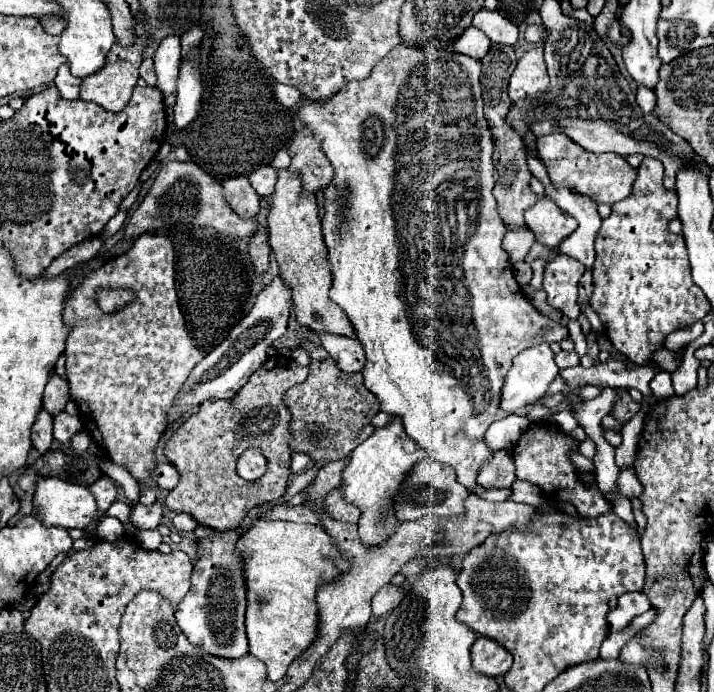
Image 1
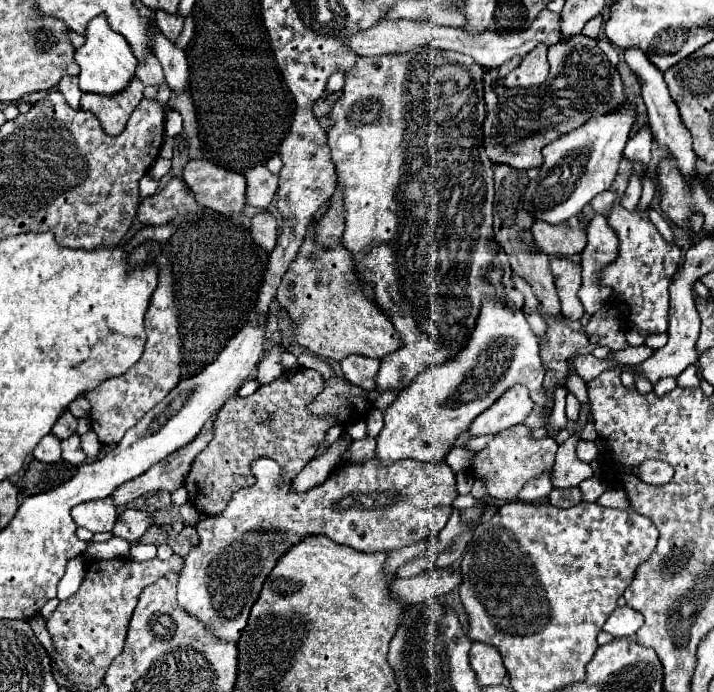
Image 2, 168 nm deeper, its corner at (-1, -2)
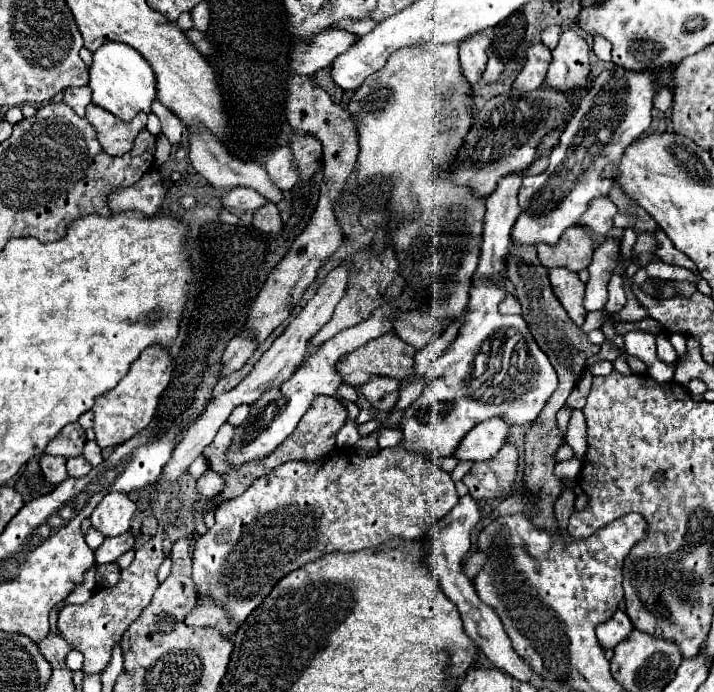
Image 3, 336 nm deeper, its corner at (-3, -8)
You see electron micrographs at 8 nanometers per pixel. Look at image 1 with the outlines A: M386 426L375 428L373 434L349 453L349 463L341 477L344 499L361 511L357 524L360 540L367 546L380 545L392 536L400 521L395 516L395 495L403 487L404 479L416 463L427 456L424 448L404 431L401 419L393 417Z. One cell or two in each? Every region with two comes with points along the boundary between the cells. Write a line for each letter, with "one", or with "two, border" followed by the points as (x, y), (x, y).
A: one

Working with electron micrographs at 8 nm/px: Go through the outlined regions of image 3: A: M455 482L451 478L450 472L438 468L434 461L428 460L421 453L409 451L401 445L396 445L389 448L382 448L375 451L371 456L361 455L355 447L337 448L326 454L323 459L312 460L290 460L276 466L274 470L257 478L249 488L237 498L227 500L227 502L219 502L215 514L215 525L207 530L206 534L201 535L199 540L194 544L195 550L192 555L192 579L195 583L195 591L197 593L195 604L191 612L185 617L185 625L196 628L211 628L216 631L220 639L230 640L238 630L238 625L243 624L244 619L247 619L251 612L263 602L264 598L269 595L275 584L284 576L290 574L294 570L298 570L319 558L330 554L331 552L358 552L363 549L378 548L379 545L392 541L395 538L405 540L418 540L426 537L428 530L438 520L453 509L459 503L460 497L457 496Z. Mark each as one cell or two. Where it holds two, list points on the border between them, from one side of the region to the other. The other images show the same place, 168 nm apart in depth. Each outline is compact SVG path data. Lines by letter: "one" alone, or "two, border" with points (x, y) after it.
A: two, border (197, 594), (207, 593), (210, 596), (216, 597), (225, 607), (226, 612), (238, 624)

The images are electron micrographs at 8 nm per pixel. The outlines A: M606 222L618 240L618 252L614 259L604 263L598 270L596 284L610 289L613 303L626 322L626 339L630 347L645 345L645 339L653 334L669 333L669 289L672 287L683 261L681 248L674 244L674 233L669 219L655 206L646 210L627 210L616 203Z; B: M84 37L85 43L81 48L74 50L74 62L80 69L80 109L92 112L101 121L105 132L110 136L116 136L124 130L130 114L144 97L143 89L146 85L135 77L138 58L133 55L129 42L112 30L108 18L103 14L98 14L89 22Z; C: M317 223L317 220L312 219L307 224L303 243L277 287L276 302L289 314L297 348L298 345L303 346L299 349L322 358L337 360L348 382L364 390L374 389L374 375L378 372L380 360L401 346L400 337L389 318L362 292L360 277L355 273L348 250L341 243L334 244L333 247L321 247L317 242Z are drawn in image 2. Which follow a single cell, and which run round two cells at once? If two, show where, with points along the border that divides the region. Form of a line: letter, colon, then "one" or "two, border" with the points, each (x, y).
A: two, border (650, 207), (648, 219), (658, 233), (665, 240), (672, 243)
B: two, border (134, 77), (121, 91), (116, 93), (109, 95), (92, 92), (82, 93)
C: two, border (379, 361), (374, 357), (349, 353), (339, 362)

